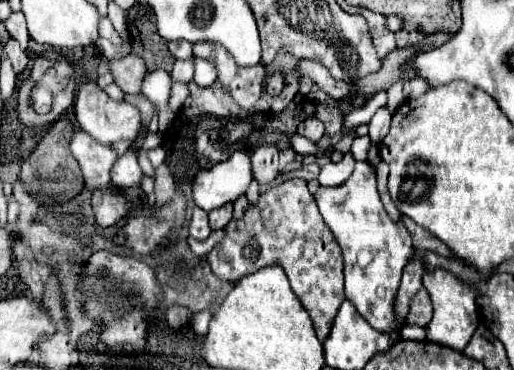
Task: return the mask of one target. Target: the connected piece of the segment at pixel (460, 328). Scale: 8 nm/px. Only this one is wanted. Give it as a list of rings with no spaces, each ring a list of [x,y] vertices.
[[[442,268],[427,271],[423,277],[423,283],[434,305],[434,317],[432,317],[432,323],[426,327],[426,339],[462,351],[478,327],[474,289],[464,285],[457,275]]]

